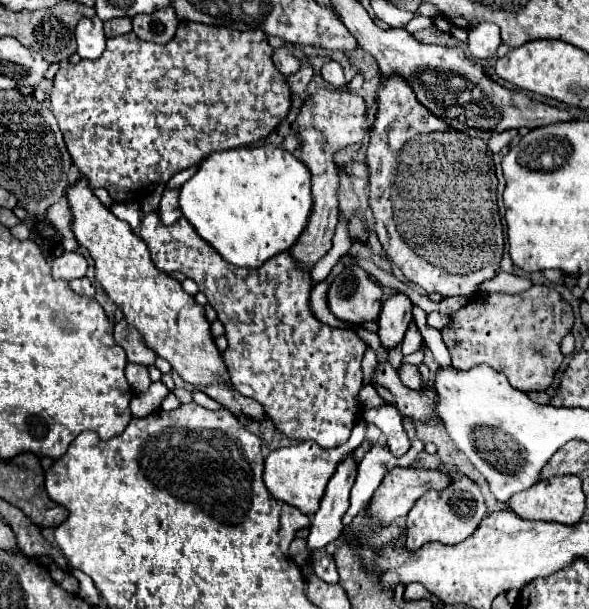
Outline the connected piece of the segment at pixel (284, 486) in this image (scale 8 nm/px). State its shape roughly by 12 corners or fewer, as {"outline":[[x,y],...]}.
{"outline":[[367,422],[334,449],[296,443],[264,461],[278,501],[314,515],[344,455],[363,442]]}

